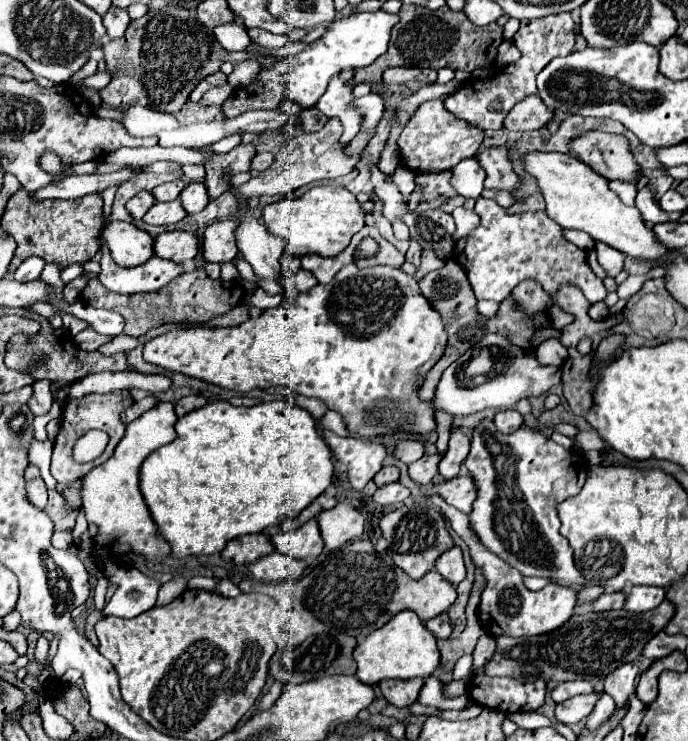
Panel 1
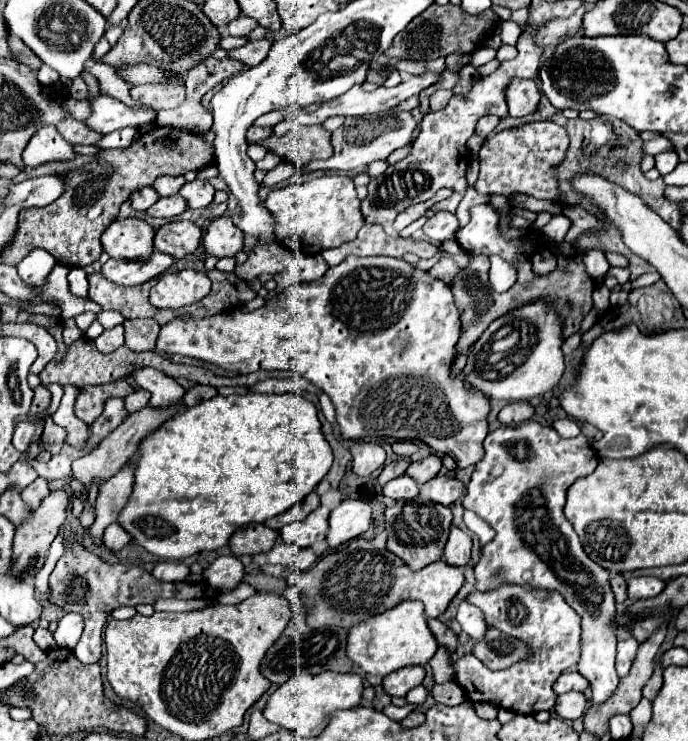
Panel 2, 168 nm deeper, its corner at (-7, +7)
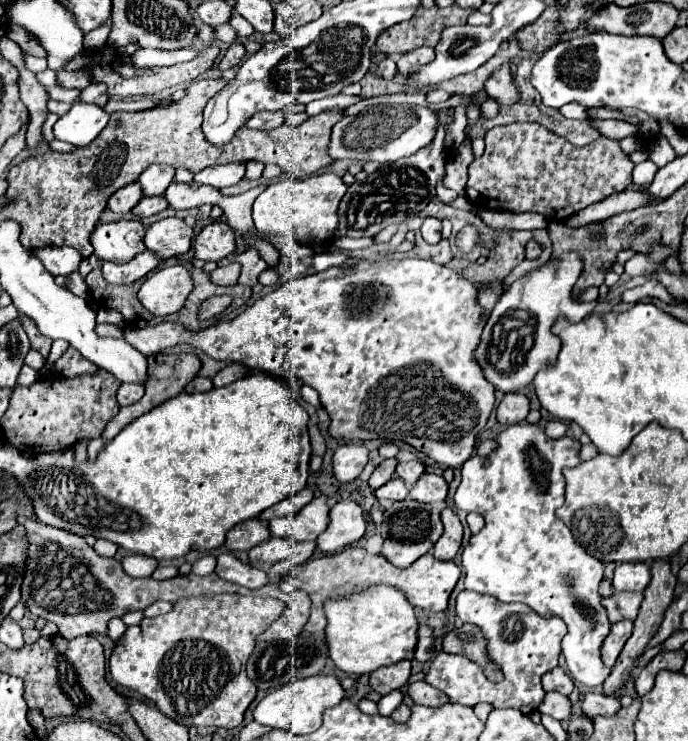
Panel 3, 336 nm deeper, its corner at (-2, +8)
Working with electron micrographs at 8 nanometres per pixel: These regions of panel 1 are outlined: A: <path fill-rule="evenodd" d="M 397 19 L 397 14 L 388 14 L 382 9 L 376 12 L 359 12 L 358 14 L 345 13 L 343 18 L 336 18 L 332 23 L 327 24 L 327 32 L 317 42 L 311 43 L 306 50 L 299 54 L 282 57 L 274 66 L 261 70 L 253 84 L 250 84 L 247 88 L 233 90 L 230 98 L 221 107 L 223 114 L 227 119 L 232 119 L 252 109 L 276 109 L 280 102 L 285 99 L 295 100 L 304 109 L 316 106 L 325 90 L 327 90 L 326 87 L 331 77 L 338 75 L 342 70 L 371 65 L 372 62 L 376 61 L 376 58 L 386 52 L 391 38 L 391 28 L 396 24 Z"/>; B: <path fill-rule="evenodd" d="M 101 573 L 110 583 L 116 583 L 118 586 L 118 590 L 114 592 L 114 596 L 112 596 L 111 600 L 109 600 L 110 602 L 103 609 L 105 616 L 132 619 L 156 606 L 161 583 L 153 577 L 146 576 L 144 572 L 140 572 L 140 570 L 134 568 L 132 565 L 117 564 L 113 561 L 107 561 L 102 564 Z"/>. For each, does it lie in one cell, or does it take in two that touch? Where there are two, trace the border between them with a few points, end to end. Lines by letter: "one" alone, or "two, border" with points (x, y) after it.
A: one
B: one

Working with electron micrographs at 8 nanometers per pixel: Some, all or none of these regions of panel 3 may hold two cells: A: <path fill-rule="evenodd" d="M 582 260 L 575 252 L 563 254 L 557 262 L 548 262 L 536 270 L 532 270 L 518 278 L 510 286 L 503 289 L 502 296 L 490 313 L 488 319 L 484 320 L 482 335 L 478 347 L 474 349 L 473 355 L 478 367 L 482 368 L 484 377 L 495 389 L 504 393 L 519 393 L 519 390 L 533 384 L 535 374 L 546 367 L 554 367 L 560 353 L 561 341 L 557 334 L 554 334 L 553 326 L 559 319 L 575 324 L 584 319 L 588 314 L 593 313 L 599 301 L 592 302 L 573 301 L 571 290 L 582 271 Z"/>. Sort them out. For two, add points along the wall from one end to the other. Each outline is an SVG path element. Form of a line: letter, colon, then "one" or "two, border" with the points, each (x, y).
A: one

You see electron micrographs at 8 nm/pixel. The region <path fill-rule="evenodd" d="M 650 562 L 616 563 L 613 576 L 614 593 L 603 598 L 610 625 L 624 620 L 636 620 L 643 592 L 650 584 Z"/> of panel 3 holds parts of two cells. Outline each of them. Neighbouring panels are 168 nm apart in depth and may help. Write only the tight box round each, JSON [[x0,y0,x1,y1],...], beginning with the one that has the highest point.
[[613,562,650,592],[603,592,643,625]]

